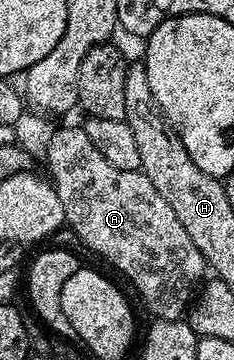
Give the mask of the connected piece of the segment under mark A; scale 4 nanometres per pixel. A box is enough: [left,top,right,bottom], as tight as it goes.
[50,140,207,320]

